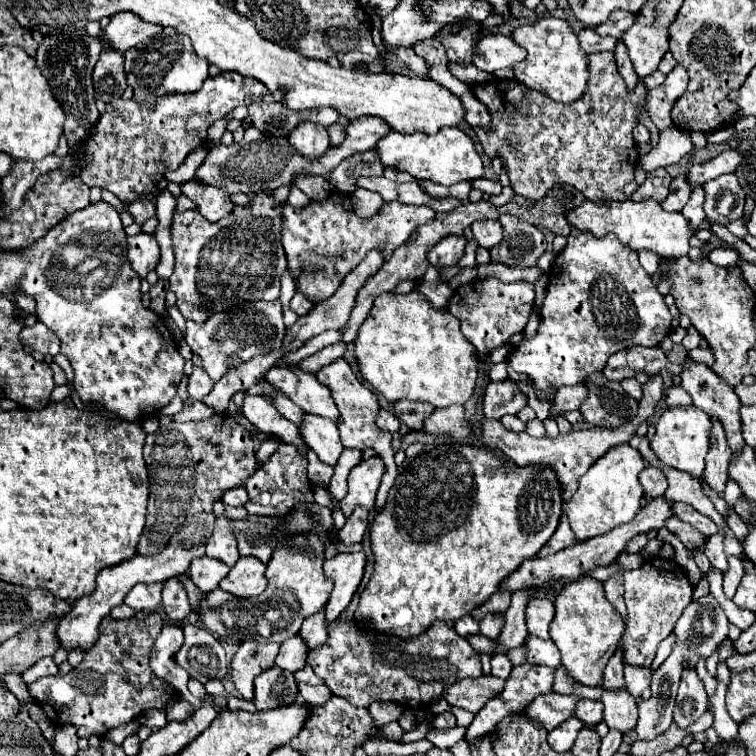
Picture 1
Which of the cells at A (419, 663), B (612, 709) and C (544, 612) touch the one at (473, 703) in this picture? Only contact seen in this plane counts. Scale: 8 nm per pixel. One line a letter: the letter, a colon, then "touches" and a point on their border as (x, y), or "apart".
A: touches (460, 680)
B: apart
C: apart

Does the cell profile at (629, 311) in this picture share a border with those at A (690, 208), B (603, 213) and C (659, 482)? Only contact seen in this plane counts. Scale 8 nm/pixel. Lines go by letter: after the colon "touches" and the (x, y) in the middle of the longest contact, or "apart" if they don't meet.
A: apart
B: touches (605, 235)
C: apart

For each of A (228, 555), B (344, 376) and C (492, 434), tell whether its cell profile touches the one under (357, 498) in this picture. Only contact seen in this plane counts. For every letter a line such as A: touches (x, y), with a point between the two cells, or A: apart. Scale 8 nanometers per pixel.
A: apart
B: touches (381, 478)
C: apart

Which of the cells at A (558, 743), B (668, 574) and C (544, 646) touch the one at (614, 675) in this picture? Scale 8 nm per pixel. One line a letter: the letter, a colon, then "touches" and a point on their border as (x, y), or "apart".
A: apart
B: touches (621, 655)
C: apart

